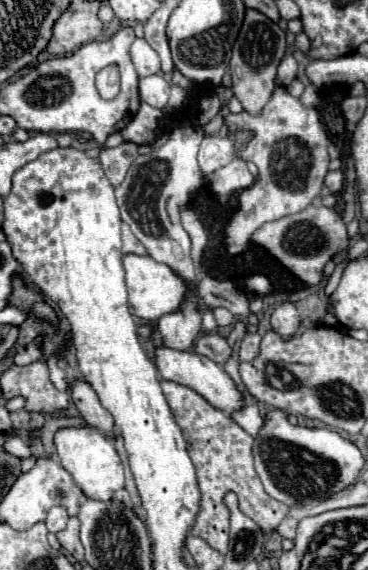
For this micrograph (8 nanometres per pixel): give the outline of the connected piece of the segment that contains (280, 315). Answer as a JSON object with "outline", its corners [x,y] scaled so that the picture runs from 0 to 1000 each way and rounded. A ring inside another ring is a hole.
{"outline":[[[793,532],[755,535],[734,556],[734,570],[745,584],[755,584],[772,598],[783,598],[815,574],[815,556],[810,556],[804,539]]]}

